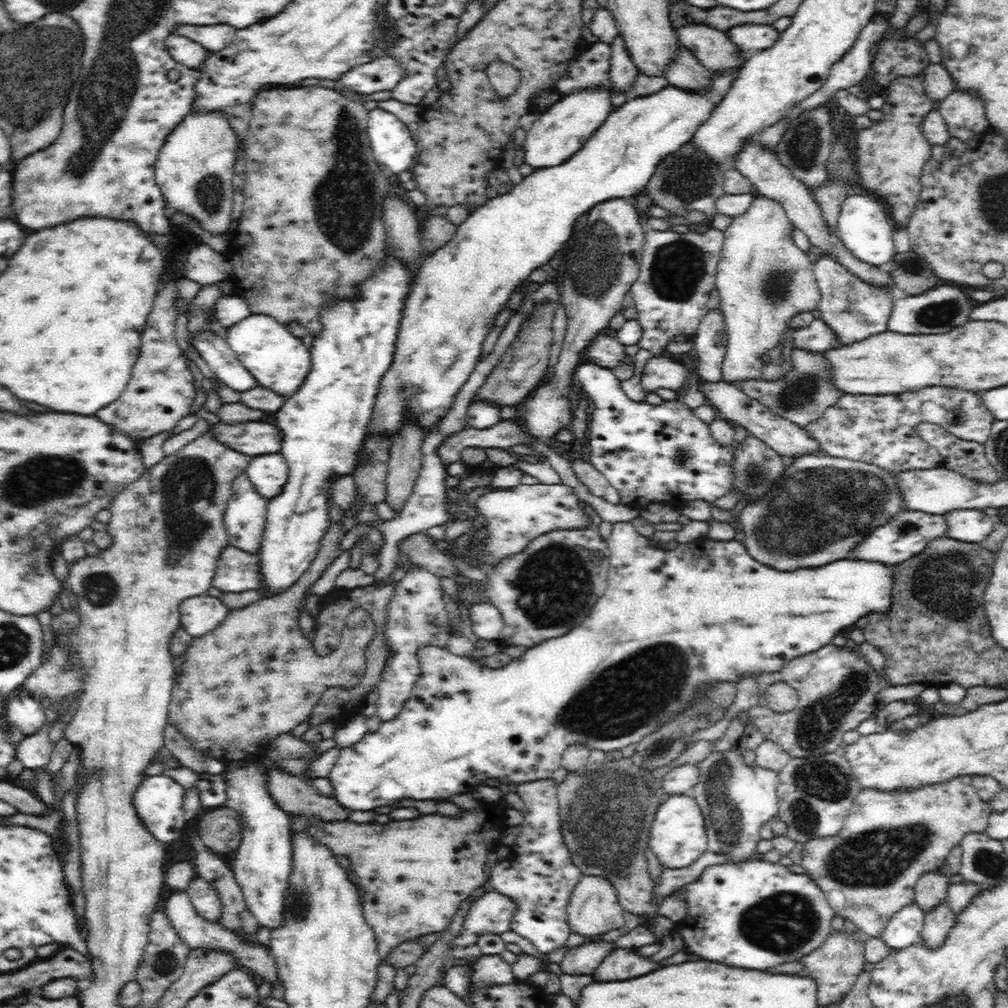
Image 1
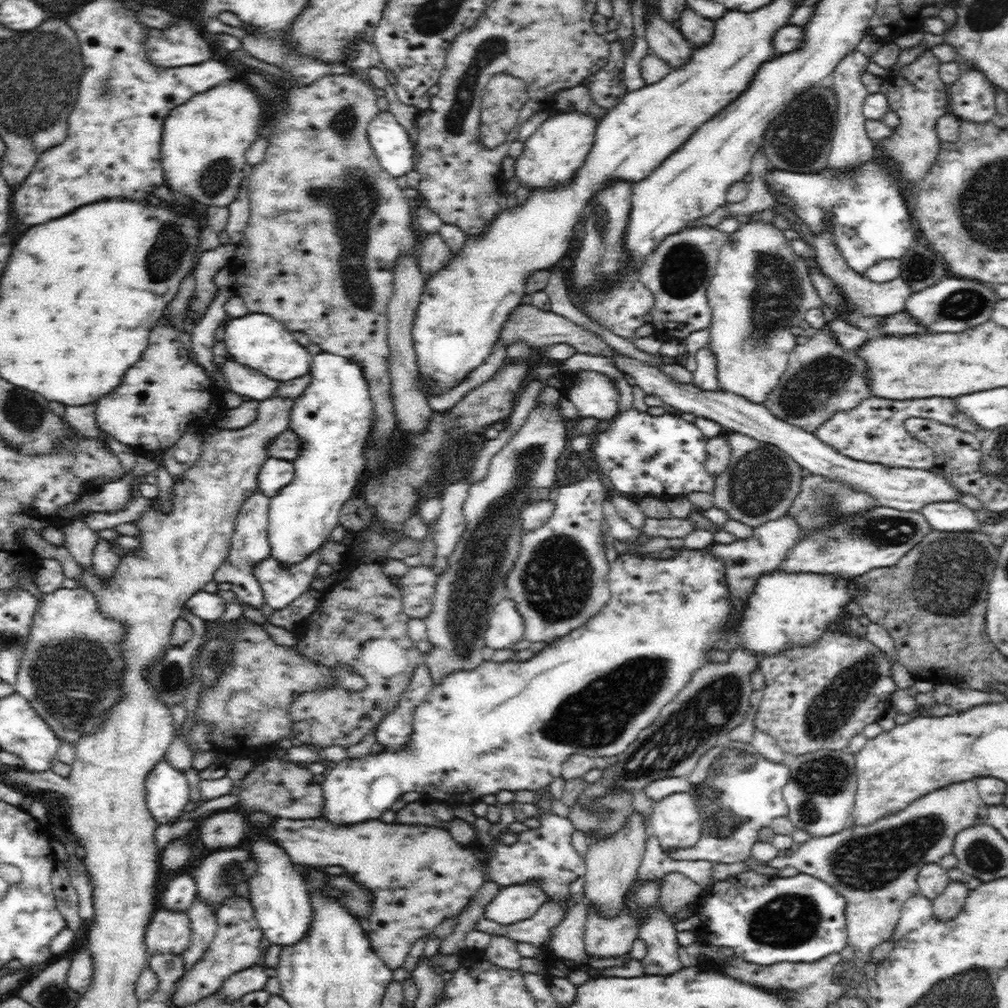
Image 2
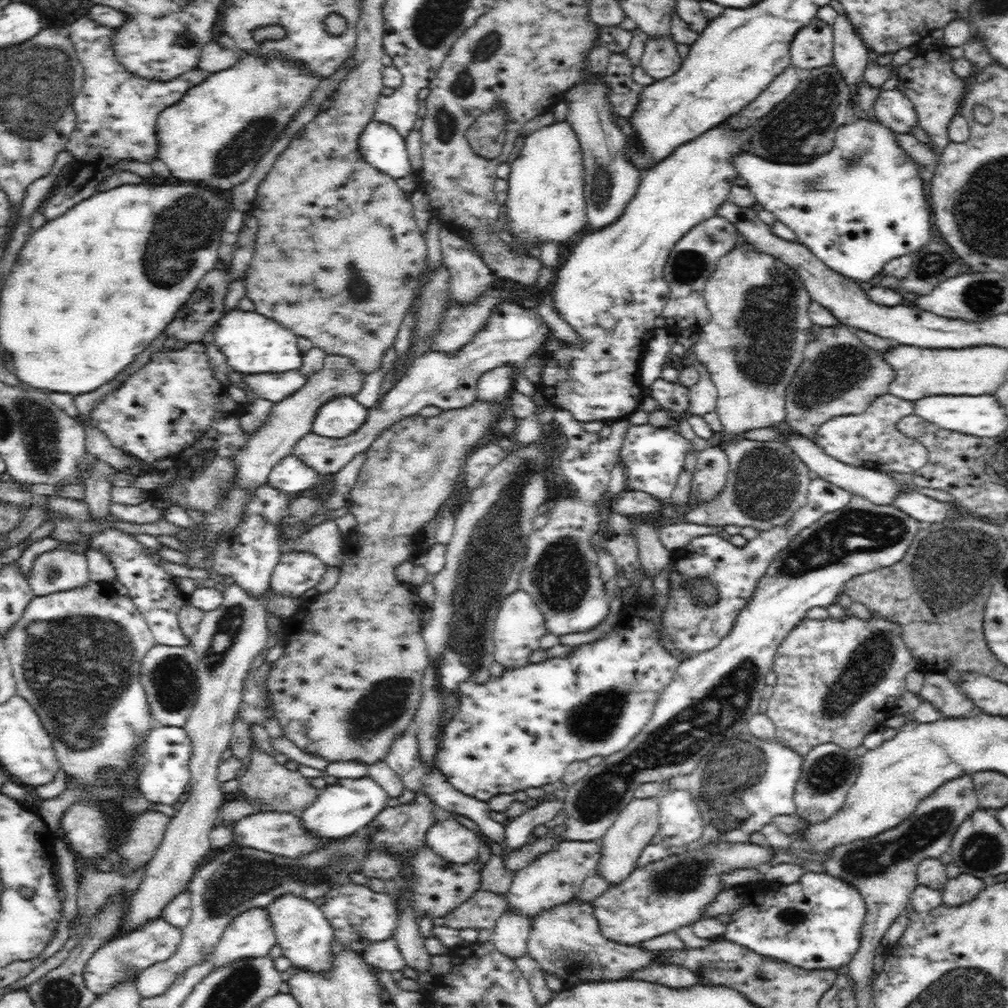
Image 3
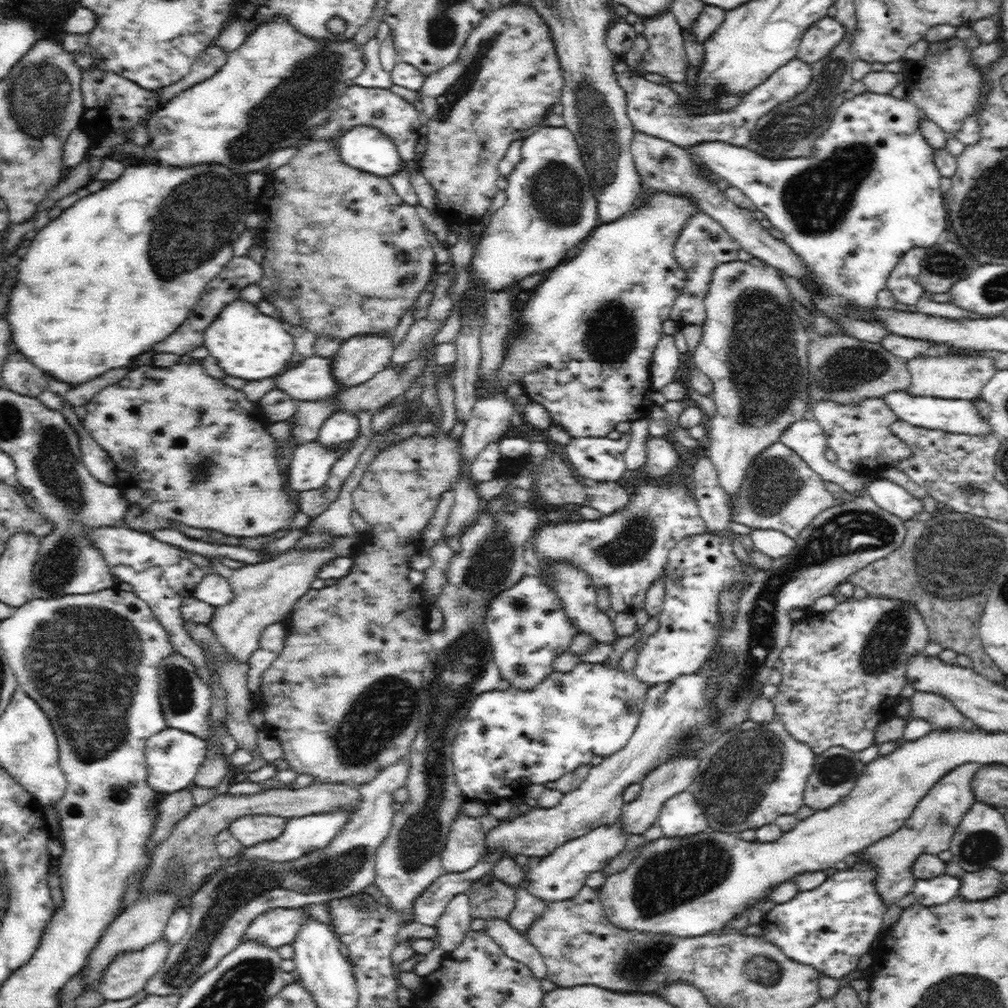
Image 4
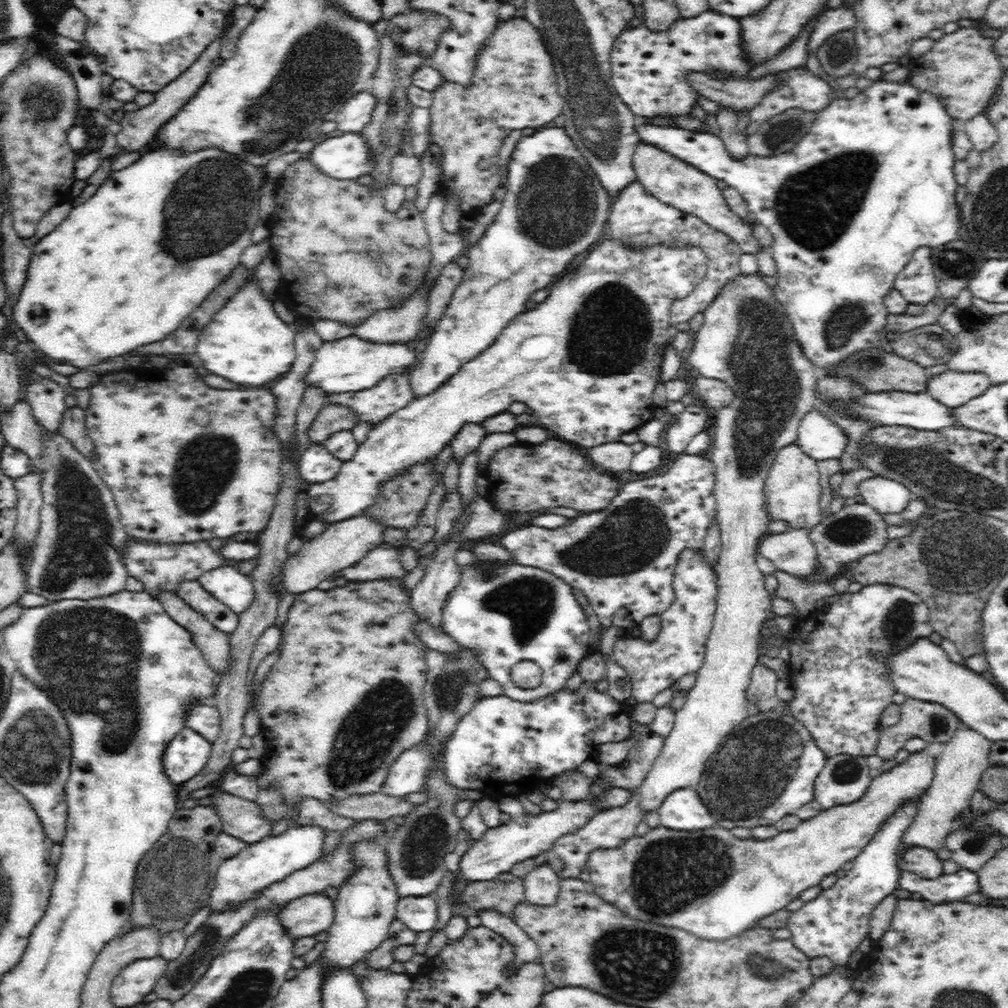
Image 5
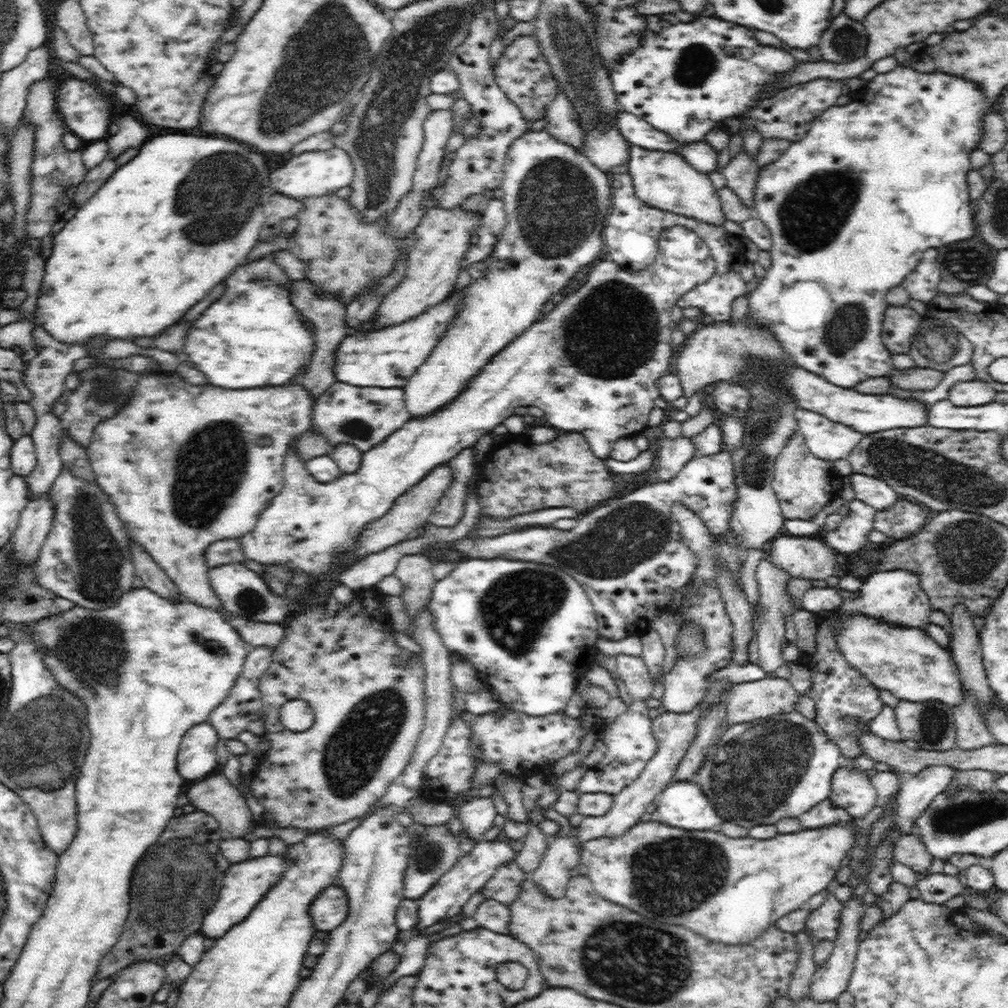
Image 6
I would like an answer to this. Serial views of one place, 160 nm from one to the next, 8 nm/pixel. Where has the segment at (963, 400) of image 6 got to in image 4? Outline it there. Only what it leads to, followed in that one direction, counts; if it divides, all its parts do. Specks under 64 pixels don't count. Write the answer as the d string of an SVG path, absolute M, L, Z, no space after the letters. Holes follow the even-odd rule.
M922 355L905 361L910 371L912 382L905 388L908 394L923 397L936 397L946 399L966 399L972 401L976 398L982 388L986 386L997 372L994 361L984 355L944 355L929 356Z

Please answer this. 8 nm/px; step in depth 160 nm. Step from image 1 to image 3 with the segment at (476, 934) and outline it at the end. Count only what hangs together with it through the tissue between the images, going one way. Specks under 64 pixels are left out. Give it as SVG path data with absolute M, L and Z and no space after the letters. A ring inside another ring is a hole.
M563 840L553 852L544 854L513 876L510 890L505 894L507 908L533 918L544 910L568 903L580 890L583 880L587 877L586 874L596 868L600 858L602 848L599 841Z

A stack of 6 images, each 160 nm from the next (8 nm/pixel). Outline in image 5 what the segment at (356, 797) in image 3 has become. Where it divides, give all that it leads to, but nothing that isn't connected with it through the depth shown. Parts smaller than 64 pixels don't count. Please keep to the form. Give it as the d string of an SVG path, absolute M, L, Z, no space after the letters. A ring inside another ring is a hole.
M290 826L278 836L270 835L261 841L249 843L240 854L221 860L215 873L214 886L208 895L210 912L239 907L257 897L268 885L280 882L295 870L306 868L310 863L319 860L325 850L324 838L326 833L320 826Z

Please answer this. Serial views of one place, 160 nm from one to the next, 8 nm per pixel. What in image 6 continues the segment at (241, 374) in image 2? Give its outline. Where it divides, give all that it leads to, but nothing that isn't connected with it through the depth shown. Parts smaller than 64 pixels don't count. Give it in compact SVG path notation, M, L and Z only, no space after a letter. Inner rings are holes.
M463 290L450 294L440 304L428 308L424 314L418 314L416 318L408 322L346 336L333 354L336 380L352 386L378 388L406 386L409 376L416 374L418 366L433 352L444 331L449 328L450 321L457 313L457 306L462 295Z

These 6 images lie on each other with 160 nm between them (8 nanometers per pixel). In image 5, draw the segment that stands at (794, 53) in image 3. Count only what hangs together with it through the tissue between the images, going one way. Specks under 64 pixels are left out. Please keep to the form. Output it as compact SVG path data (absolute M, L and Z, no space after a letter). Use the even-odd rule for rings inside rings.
M843 3L835 9L827 9L820 16L814 29L810 33L807 42L807 52L817 54L818 48L834 36L836 32L842 30L854 29L855 26L855 12L854 5Z

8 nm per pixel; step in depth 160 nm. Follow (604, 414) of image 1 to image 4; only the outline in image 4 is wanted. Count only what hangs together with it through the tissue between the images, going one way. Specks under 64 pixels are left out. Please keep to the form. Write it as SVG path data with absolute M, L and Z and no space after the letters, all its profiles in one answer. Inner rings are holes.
M649 435L646 440L646 462L640 468L640 474L648 474L648 479L668 476L674 466L678 466L680 454L676 447L664 437Z

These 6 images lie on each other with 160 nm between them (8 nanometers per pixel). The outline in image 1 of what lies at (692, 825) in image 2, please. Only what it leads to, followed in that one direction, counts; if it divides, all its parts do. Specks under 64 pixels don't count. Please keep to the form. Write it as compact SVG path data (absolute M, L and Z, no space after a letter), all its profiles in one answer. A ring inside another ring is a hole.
M689 793L670 795L660 803L654 814L654 822L651 822L648 845L666 868L684 868L700 858L708 850L708 843L704 817L695 798Z

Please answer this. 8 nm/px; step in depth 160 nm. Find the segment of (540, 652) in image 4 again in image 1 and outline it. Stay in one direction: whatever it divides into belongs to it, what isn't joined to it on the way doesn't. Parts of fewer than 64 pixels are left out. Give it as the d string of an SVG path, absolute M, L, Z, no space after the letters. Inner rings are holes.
M488 602L474 604L468 611L472 630L479 639L496 641L502 630L502 613Z

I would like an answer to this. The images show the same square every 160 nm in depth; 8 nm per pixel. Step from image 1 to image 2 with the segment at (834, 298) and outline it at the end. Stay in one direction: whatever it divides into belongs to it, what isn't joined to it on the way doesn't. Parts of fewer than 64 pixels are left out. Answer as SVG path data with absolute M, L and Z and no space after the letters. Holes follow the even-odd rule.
M854 50L848 56L844 56L832 72L832 78L834 78L832 88L838 98L838 120L827 166L828 171L832 171L832 173L839 171L844 173L845 171L860 169L866 162L875 158L877 145L866 135L866 118L862 109L869 93L866 91L860 76L866 72L868 62L868 58L861 51ZM826 226L822 230L822 234L812 238L812 246L815 249L815 261L818 263L819 269L833 280L837 290L841 292L843 300L845 300L845 313L841 316L841 320L859 328L870 332L870 330L878 330L880 324L884 322L886 316L902 312L906 299L913 293L910 287L900 277L888 282L874 282L850 269L846 259L840 255L840 249L836 247L833 238L833 228Z

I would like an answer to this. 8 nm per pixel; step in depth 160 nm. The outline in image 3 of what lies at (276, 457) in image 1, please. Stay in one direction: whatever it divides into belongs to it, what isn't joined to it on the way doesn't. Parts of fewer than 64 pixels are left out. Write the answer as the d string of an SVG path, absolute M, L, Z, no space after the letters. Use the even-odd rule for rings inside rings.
M290 454L282 458L270 471L267 484L272 488L295 494L316 485L319 480L320 474L306 466L301 458Z

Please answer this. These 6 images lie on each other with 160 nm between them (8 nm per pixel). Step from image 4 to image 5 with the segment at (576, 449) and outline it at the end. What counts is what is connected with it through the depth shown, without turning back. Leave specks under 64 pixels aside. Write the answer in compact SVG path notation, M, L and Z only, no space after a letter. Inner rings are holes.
M622 441L604 443L590 448L583 448L584 455L587 456L594 466L602 468L608 474L624 474L628 472L633 456L630 444Z

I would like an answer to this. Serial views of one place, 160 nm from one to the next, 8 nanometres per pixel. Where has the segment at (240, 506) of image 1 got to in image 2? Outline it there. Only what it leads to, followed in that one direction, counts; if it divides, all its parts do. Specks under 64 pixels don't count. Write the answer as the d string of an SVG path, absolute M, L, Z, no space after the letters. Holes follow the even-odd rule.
M256 489L250 497L248 497L239 508L236 515L235 530L231 538L231 547L224 562L218 566L218 570L214 574L213 580L218 584L230 583L233 586L232 591L238 596L238 599L250 607L260 610L266 597L262 593L260 580L254 577L253 566L261 560L271 557L271 548L268 542L267 526L269 497L261 493L260 489Z

